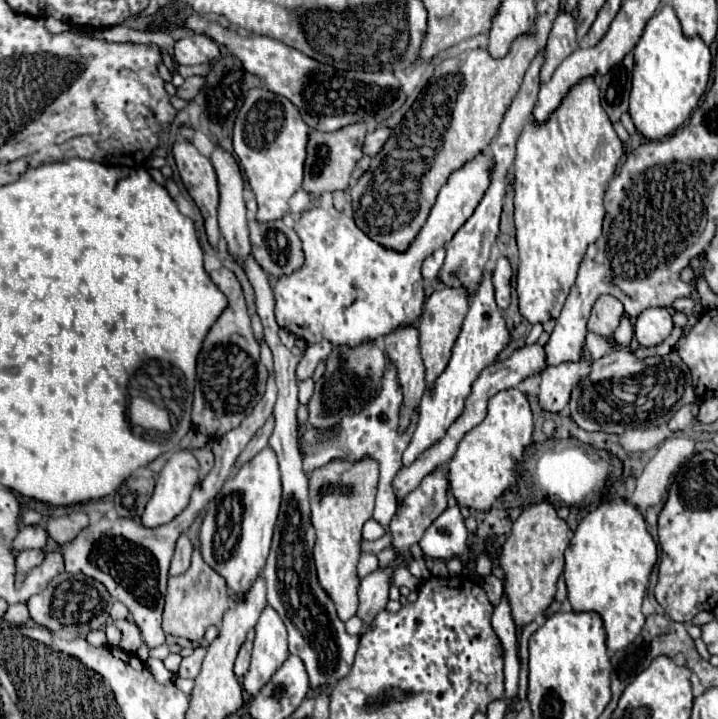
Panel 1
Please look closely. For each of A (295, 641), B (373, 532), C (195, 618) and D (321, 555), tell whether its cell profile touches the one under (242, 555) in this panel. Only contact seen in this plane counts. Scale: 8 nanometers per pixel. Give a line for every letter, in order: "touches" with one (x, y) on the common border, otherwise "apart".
A: touches (279, 507)
B: apart
C: touches (215, 572)
D: apart

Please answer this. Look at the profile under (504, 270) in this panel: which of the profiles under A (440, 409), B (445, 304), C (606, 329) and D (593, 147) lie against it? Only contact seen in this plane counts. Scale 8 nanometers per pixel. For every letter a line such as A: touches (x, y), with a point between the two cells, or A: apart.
A: touches (494, 291)
B: apart
C: apart
D: touches (513, 281)

